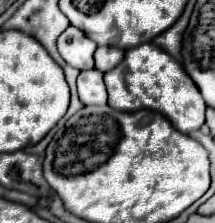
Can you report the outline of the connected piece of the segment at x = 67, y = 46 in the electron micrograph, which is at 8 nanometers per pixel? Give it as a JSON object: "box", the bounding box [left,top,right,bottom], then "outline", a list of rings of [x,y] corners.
{"box":[57,26,97,70],"outline":[[[69,26],[57,40],[59,46],[59,54],[61,58],[77,68],[77,70],[89,70],[93,68],[93,52],[97,48],[97,44],[87,38],[79,28]]]}

